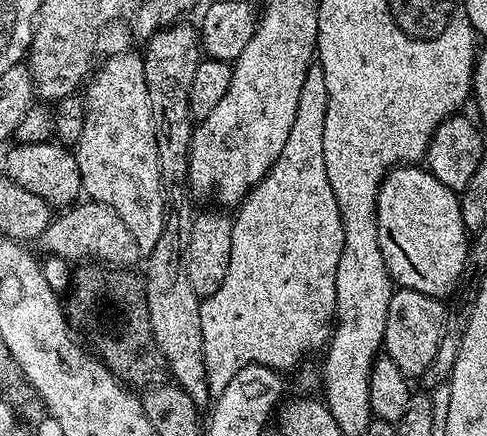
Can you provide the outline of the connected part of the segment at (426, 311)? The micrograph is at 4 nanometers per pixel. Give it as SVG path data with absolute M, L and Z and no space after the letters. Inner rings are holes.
M403 288L393 289L390 308L386 308L386 332L382 350L407 379L419 379L426 368L430 368L430 360L434 360L434 352L438 352L438 340L442 340L445 313L445 303L439 298Z

